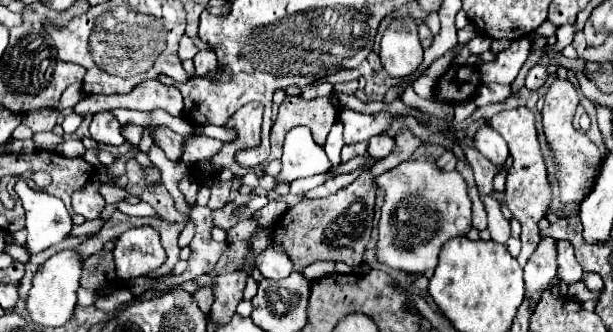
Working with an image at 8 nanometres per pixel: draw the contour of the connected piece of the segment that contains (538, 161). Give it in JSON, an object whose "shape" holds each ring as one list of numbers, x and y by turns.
{"shape":[[525,107,501,111,495,117,491,117,491,125,507,141,509,153,513,157,513,165,509,167,509,175,507,175,505,201,507,201,507,207,511,209,513,217,517,217,523,225,523,231,521,231,523,245,521,245,521,253,517,257,519,265,523,267,539,243,537,221,543,219,543,211,549,207,549,199,551,199,547,169,545,169,545,161,543,161,539,141,537,141,537,131,535,131,535,115]]}

